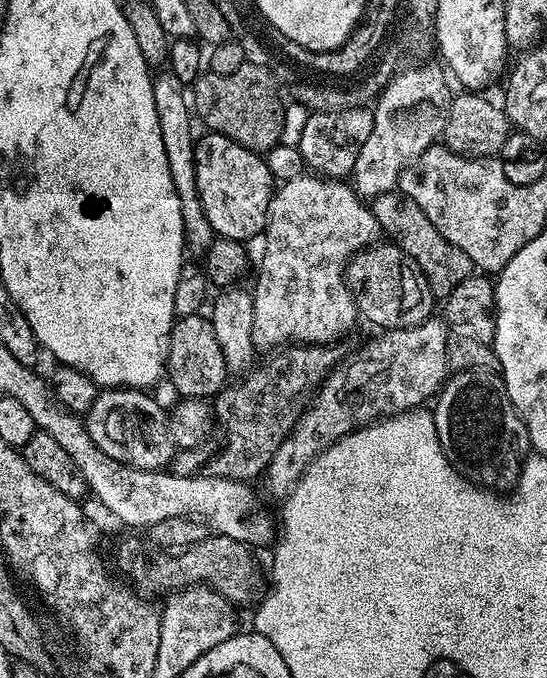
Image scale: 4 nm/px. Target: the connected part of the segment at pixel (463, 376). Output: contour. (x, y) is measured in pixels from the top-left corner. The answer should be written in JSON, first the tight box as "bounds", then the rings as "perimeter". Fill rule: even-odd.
{"bounds":[435,370,530,494],"perimeter":[[[492,370],[457,371],[440,389],[435,404],[436,433],[442,442],[444,457],[454,466],[454,470],[478,488],[497,494],[511,492],[520,480],[524,462],[530,455],[530,445],[526,426],[514,402],[510,402],[510,394],[506,394],[503,376]]]}

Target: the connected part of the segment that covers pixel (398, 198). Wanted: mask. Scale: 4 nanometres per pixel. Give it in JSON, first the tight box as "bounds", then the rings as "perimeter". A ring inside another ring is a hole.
{"bounds":[370,190,474,298],"perimeter":[[[399,190],[387,192],[382,196],[375,197],[370,204],[374,218],[380,223],[381,233],[391,243],[396,244],[406,252],[421,268],[432,295],[436,298],[447,298],[454,294],[454,289],[462,282],[466,282],[468,276],[473,275],[474,266],[454,242],[446,242],[442,234],[438,234],[438,226],[422,214],[418,202],[414,202],[409,196],[405,196]]]}

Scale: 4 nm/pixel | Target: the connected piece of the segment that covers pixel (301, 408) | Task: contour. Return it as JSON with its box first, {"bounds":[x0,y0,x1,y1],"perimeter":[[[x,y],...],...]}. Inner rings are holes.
{"bounds":[171,344,341,482],"perimeter":[[[322,344],[284,346],[273,351],[265,364],[257,363],[244,378],[248,380],[225,386],[214,398],[215,419],[224,420],[220,445],[209,456],[203,447],[177,451],[171,471],[178,476],[199,474],[241,482],[252,482],[255,476],[257,479],[268,467],[270,458],[274,458],[274,450],[292,433],[316,391],[324,385],[324,379],[341,363],[338,349]]]}

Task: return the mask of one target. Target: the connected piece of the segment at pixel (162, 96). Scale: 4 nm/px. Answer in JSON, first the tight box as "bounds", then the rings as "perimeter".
{"bounds":[152,70,214,254],"perimeter":[[[171,70],[160,71],[155,73],[152,81],[154,110],[158,110],[158,130],[162,130],[162,146],[166,146],[166,162],[170,162],[170,178],[174,178],[174,190],[178,190],[178,202],[182,206],[184,243],[189,253],[203,254],[212,244],[214,233],[212,223],[206,218],[206,210],[202,208],[198,194],[198,182],[196,181],[196,141],[198,136],[197,133],[192,133],[194,108],[190,103],[186,85],[178,82],[178,78]]]}

